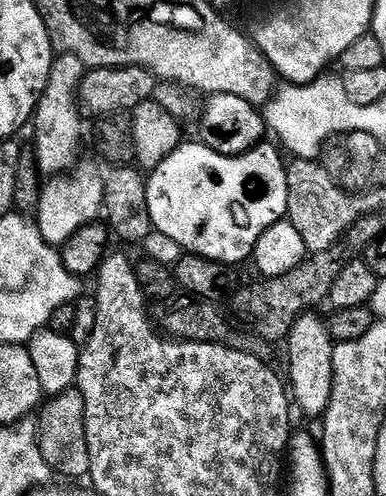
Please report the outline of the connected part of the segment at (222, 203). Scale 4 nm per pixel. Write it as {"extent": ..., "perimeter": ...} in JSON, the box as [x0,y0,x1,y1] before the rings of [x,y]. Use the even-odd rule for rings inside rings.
{"extent":[146,142,287,265],"perimeter":[[[202,142],[194,143],[180,143],[179,148],[146,177],[152,229],[172,240],[184,253],[222,264],[242,265],[242,260],[250,261],[254,257],[261,234],[287,215],[287,168],[275,156],[223,156]]]}

